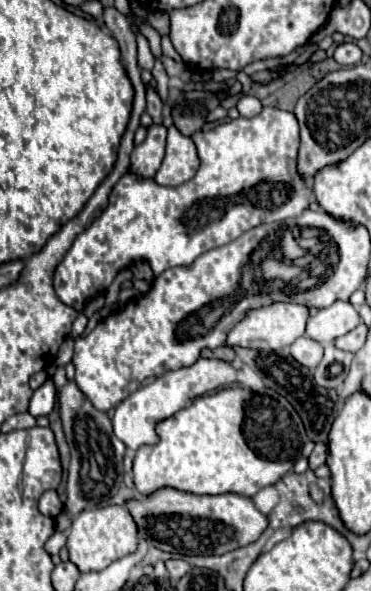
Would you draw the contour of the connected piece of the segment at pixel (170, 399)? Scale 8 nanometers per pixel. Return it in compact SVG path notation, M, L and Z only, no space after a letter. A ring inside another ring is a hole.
M199 359L191 367L167 371L165 375L157 377L151 385L143 385L141 389L137 389L133 395L129 395L125 401L119 403L111 419L113 431L129 449L139 449L141 445L155 445L155 441L159 441L155 433L155 425L163 421L163 417L171 417L173 413L183 409L189 401L205 393L211 393L225 385L235 383L235 377L237 377L237 369L231 363L219 361L219 359Z

